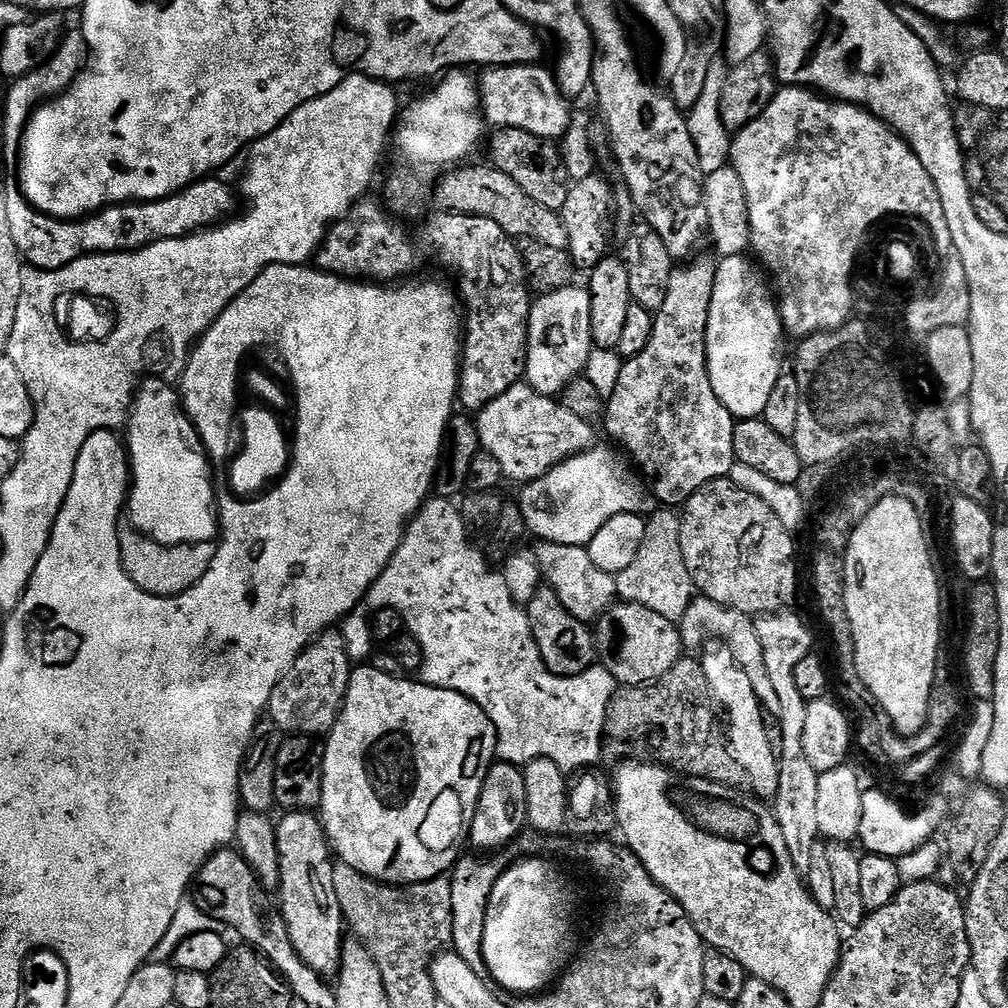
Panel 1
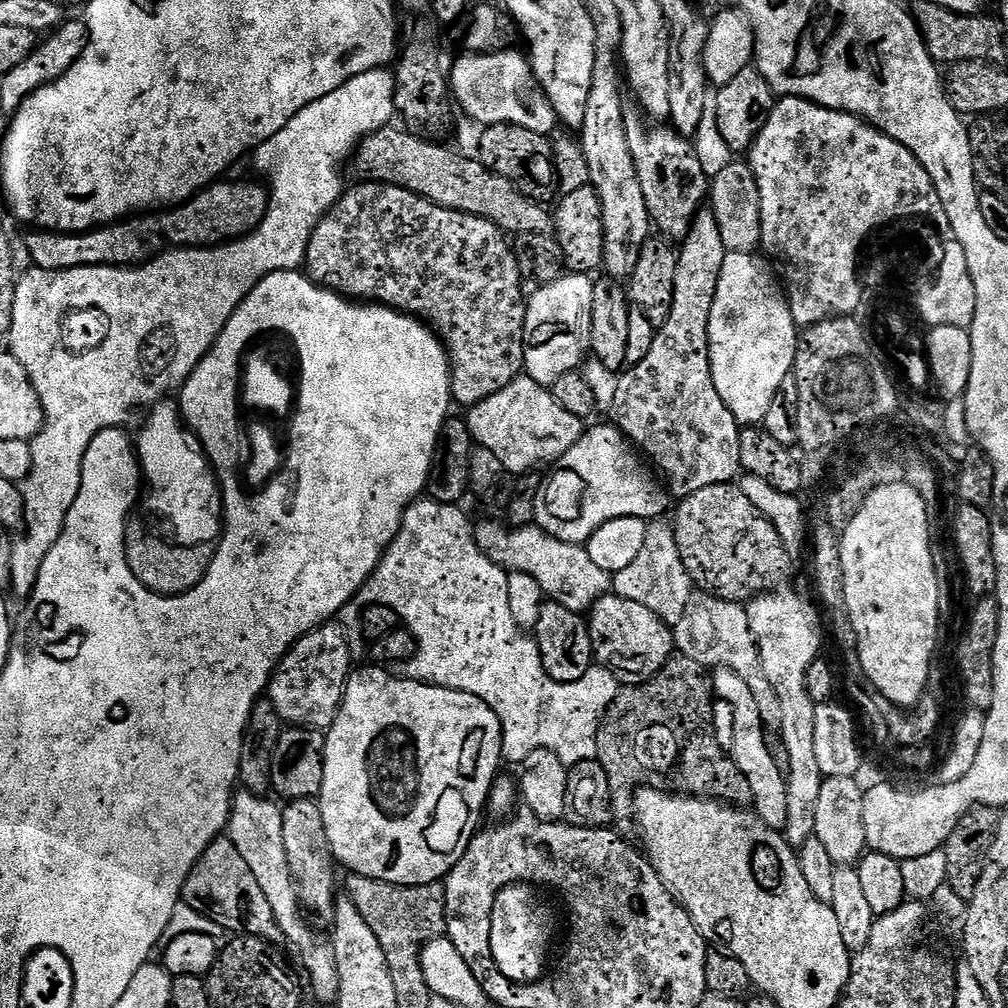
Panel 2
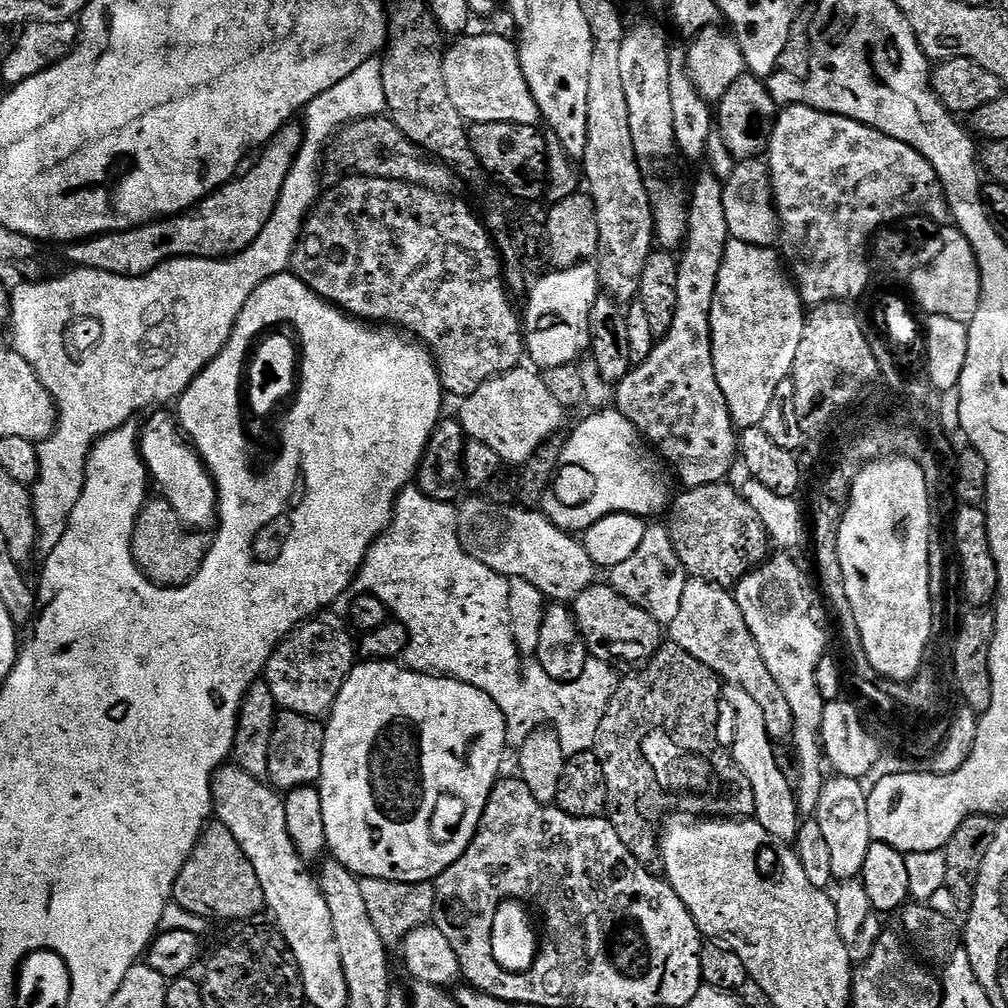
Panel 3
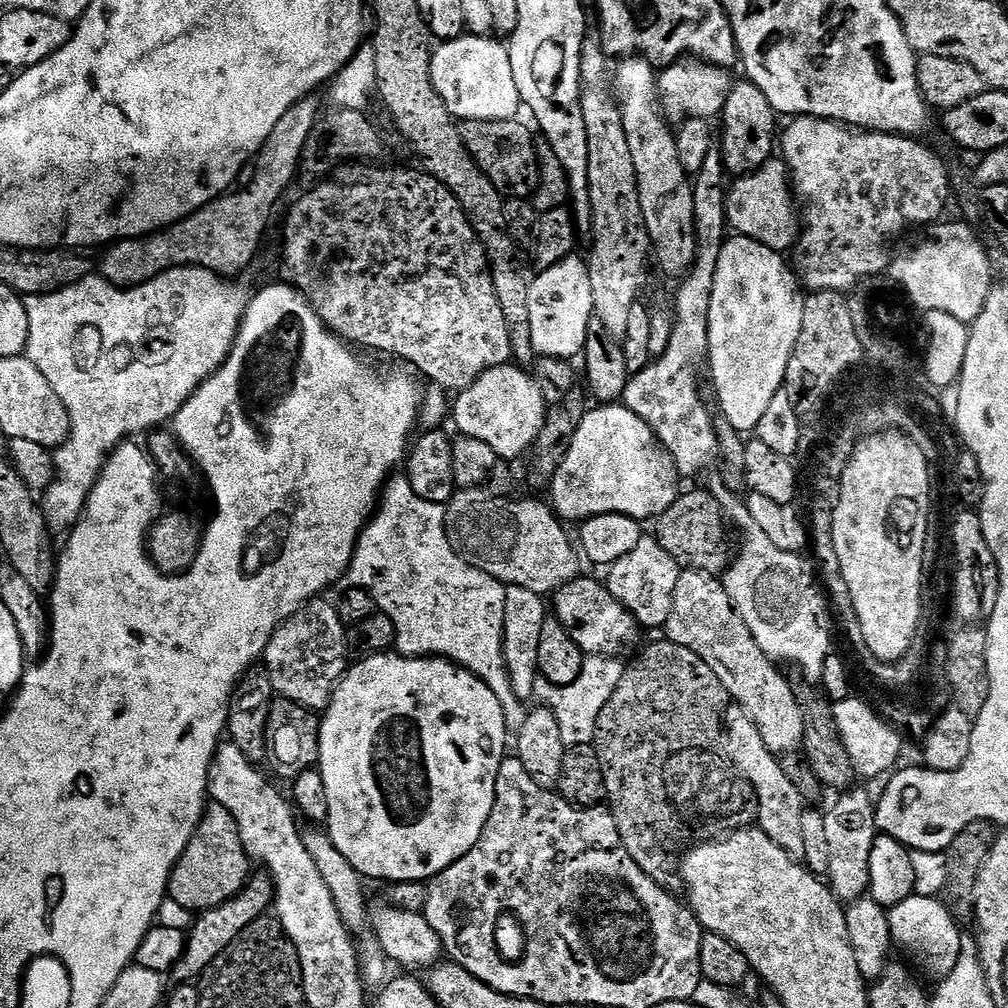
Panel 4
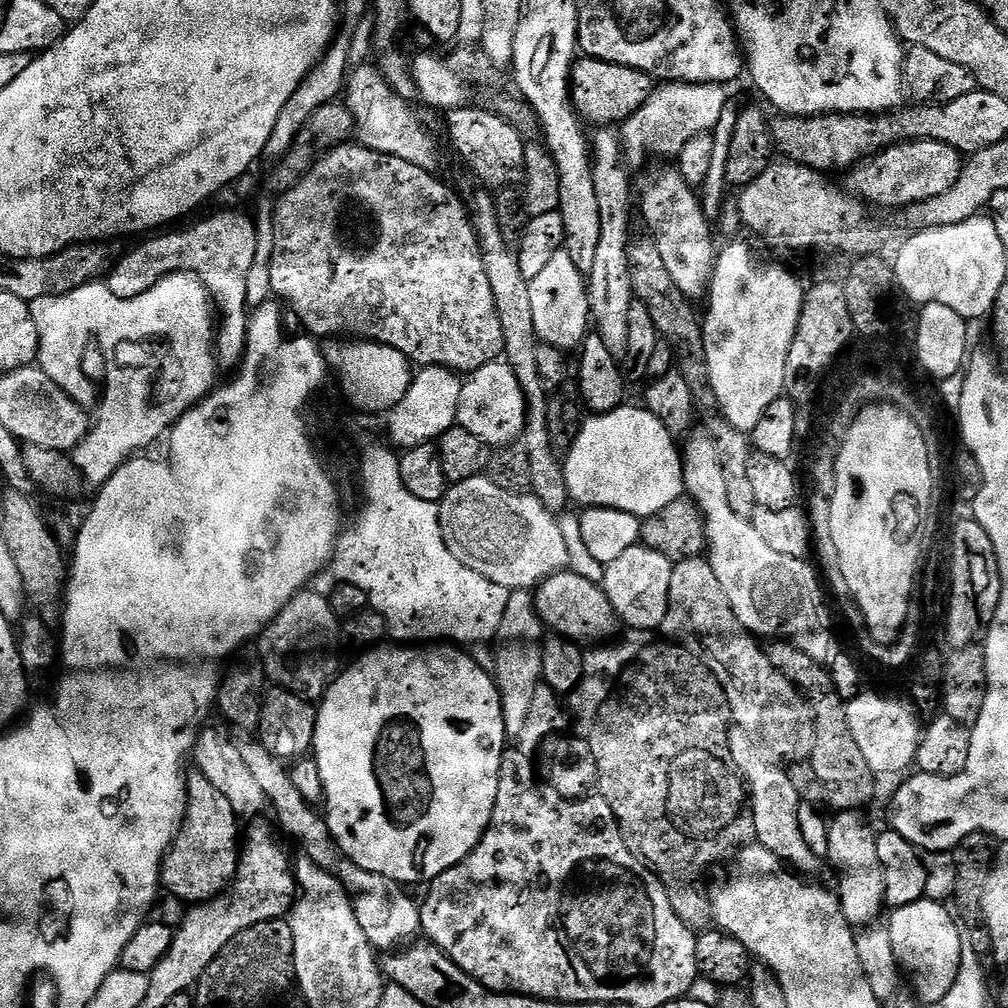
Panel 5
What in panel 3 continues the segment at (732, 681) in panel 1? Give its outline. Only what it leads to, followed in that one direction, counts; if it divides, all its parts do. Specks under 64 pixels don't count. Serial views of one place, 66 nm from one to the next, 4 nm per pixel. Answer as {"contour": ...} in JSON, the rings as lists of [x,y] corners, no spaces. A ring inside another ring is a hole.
{"contour":[[[742,702],[734,714],[732,758],[740,770],[739,775],[750,782],[754,792],[754,818],[777,842],[795,841],[798,835],[798,805],[793,785],[788,785],[788,780],[776,761],[772,748],[774,744],[768,734],[768,727],[765,726],[764,712],[754,702]]]}

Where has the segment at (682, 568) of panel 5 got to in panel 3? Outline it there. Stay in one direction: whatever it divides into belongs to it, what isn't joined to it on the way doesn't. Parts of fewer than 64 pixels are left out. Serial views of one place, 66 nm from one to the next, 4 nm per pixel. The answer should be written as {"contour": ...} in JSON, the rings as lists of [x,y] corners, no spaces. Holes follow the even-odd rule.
{"contour":[[[690,578],[682,592],[678,616],[674,618],[674,622],[667,625],[666,632],[667,635],[669,632],[669,641],[675,647],[686,651],[690,657],[703,665],[708,663],[708,656],[704,656],[704,648],[696,648],[696,652],[688,648],[688,644],[692,644],[692,636],[696,636],[696,644],[704,644],[704,632],[732,632],[732,640],[728,640],[728,656],[720,656],[720,664],[728,664],[728,668],[724,668],[721,681],[740,688],[749,701],[760,706],[760,710],[764,712],[765,726],[768,727],[768,734],[773,741],[779,742],[783,736],[785,739],[789,735],[792,716],[788,712],[786,698],[782,697],[778,684],[770,677],[735,597],[725,587],[711,584],[707,580]],[[728,620],[732,620],[732,628],[728,628]],[[732,656],[736,656],[736,660],[732,660]]]}

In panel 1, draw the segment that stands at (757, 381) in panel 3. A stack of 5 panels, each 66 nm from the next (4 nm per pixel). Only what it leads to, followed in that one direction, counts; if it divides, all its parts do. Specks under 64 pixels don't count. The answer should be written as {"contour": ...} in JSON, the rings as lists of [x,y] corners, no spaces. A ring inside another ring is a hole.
{"contour":[[[747,255],[725,256],[716,264],[708,326],[708,373],[714,394],[741,420],[763,417],[782,371],[780,343],[786,340],[773,289],[765,273],[748,259]]]}

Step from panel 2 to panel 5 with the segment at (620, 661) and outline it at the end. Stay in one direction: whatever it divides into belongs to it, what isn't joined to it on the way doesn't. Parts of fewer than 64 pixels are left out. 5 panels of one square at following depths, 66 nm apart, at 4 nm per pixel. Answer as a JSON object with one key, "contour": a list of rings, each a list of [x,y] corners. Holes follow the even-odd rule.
{"contour":[[[571,570],[556,572],[546,578],[535,589],[534,595],[536,609],[545,629],[557,636],[575,640],[581,646],[592,646],[597,643],[595,640],[606,639],[618,625],[616,611],[614,606],[610,606],[610,598],[604,593],[603,587]]]}

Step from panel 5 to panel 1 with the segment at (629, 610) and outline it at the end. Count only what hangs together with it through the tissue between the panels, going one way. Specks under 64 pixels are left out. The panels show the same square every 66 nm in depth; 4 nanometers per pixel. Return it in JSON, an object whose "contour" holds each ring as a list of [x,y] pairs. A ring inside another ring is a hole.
{"contour":[[[656,510],[647,517],[640,556],[616,576],[616,595],[621,601],[646,606],[646,610],[654,610],[662,618],[679,622],[693,602],[694,585],[686,558],[682,558],[680,516],[672,510],[660,511],[664,512]]]}

